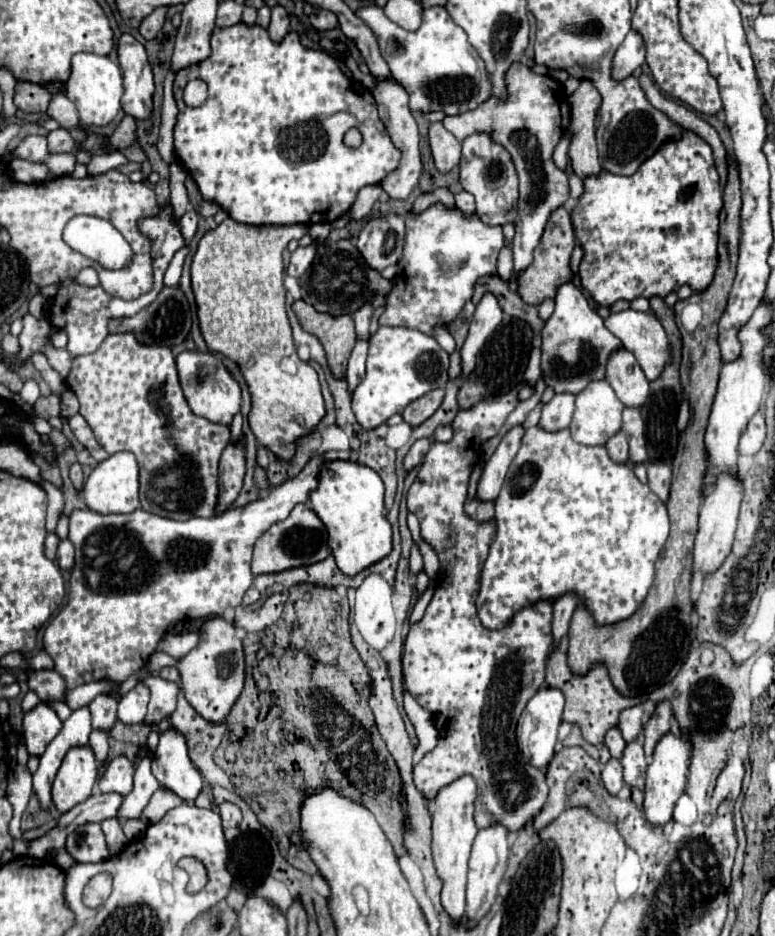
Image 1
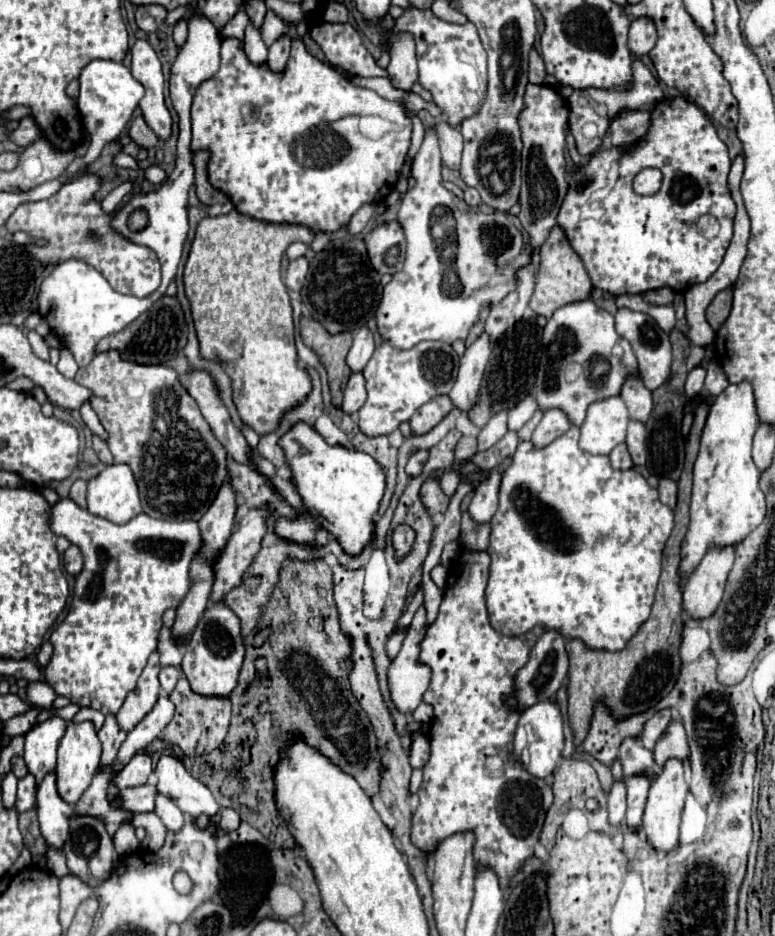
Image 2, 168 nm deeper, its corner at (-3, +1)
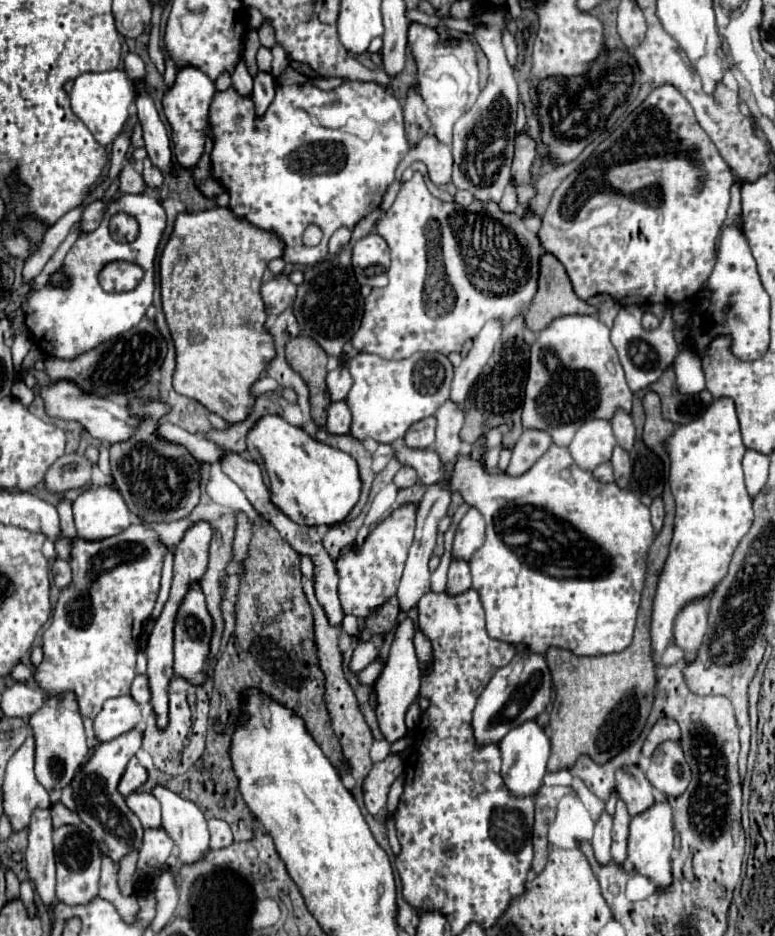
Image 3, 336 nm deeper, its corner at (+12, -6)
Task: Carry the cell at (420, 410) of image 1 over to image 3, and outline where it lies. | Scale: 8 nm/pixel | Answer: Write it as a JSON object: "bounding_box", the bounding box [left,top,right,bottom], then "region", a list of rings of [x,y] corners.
{"bounding_box":[403,417,435,449],"region":[[[425,417],[425,419],[413,423],[403,437],[405,445],[413,447],[413,449],[429,447],[433,443],[433,439],[435,439],[435,417]]]}

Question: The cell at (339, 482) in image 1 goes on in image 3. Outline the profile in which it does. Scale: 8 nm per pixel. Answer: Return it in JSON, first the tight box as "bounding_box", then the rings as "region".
{"bounding_box":[247,415,361,527],"region":[[[265,415],[247,435],[247,445],[257,449],[271,479],[273,503],[291,521],[305,527],[333,527],[345,521],[361,495],[357,461],[325,443],[311,439],[303,429],[289,425],[279,415]]]}

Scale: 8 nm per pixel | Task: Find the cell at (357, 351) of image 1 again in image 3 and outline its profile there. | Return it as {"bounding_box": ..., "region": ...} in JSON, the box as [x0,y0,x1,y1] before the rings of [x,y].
{"bounding_box":[327,401,351,435],"region":[[[335,401],[331,403],[327,411],[327,431],[335,435],[345,435],[349,433],[349,423],[351,423],[351,411],[345,401]]]}

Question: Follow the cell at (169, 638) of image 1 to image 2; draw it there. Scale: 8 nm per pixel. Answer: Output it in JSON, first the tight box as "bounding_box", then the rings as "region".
{"bounding_box":[116,650,160,732],"region":[[[155,650],[148,658],[148,664],[138,680],[138,686],[126,696],[122,708],[116,714],[118,726],[124,732],[130,732],[154,708],[160,696],[159,671],[159,653]]]}

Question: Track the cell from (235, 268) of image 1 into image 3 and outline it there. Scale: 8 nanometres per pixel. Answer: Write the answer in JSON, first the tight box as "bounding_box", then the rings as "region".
{"bounding_box":[161,207,283,425],"region":[[[227,207],[181,213],[161,255],[163,311],[177,351],[173,387],[231,425],[249,417],[257,399],[251,389],[275,359],[259,289],[265,267],[281,255],[283,241],[275,233],[235,217]]]}

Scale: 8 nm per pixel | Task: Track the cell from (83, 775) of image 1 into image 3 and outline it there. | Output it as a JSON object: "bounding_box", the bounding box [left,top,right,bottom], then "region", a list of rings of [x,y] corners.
{"bounding_box":[29,693,87,803],"region":[[[65,693],[59,697],[47,697],[45,705],[31,715],[29,727],[35,735],[35,775],[37,781],[47,789],[51,803],[61,799],[63,787],[73,779],[79,765],[85,761],[87,755],[87,741],[83,731],[83,719],[77,711],[77,703],[73,693]]]}

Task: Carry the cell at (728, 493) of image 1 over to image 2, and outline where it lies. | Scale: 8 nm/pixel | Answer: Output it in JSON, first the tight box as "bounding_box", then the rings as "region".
{"bounding_box":[682,546,734,620],"region":[[[734,546],[712,548],[682,588],[682,608],[688,618],[704,620],[716,612],[722,600],[728,572],[734,562]]]}

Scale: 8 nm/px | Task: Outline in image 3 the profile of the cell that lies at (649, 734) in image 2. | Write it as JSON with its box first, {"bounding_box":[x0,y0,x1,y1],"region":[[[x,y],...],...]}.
{"bounding_box":[641,719,681,757],"region":[[[659,719],[653,727],[651,727],[651,731],[649,731],[649,735],[647,735],[647,739],[645,739],[645,743],[643,743],[643,749],[641,749],[641,753],[645,755],[645,757],[651,757],[651,753],[655,751],[655,747],[659,745],[659,743],[663,743],[663,741],[679,741],[679,737],[681,737],[681,731],[679,731],[679,727],[677,727],[677,723],[673,721],[673,719]]]}

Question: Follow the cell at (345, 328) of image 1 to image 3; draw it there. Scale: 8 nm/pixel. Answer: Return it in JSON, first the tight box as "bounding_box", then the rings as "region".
{"bounding_box":[285,337,331,427],"region":[[[293,337],[285,345],[285,355],[289,365],[305,379],[311,393],[311,415],[313,421],[323,427],[327,421],[327,407],[331,403],[327,395],[325,375],[327,375],[327,353],[313,343],[309,337]]]}

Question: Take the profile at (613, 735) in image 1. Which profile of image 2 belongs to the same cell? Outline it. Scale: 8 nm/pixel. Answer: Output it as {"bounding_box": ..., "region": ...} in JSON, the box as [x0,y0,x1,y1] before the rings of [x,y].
{"bounding_box":[620,738,656,780],"region":[[[628,738],[622,742],[620,762],[622,762],[626,778],[632,778],[632,776],[648,776],[650,780],[656,778],[654,756],[640,744],[640,740]]]}

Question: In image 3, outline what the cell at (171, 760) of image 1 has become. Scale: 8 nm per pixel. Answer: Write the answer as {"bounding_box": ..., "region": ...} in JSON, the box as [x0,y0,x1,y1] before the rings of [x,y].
{"bounding_box":[151,785,209,861],"region":[[[157,785],[151,793],[161,803],[161,825],[179,847],[179,861],[199,861],[209,851],[207,819],[201,809],[193,801],[183,799],[163,785]]]}

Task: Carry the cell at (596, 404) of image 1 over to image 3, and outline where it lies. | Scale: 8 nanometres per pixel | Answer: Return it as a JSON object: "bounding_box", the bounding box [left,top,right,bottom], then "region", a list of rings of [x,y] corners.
{"bounding_box":[569,419,617,471],"region":[[[589,419],[577,429],[569,445],[569,453],[581,469],[593,471],[597,465],[609,461],[609,455],[615,445],[617,441],[609,421]]]}

